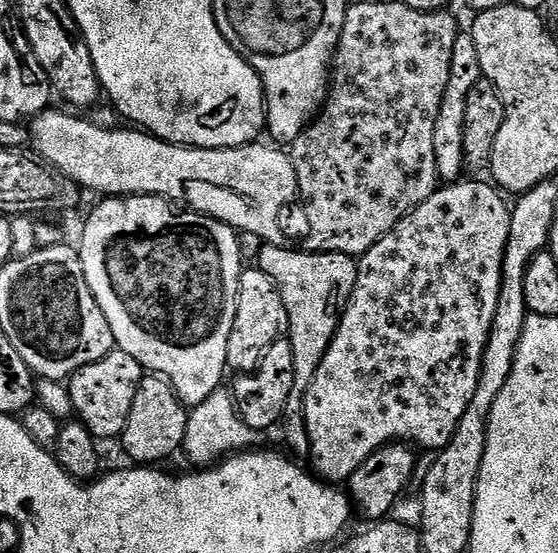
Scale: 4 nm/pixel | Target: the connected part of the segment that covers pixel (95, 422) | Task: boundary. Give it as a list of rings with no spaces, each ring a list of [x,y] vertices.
[[[120,349],[111,350],[108,356],[81,366],[69,379],[70,402],[78,413],[78,418],[87,426],[95,439],[117,439],[128,420],[128,412],[132,412],[132,400],[142,382],[144,371],[142,365],[128,352]]]

